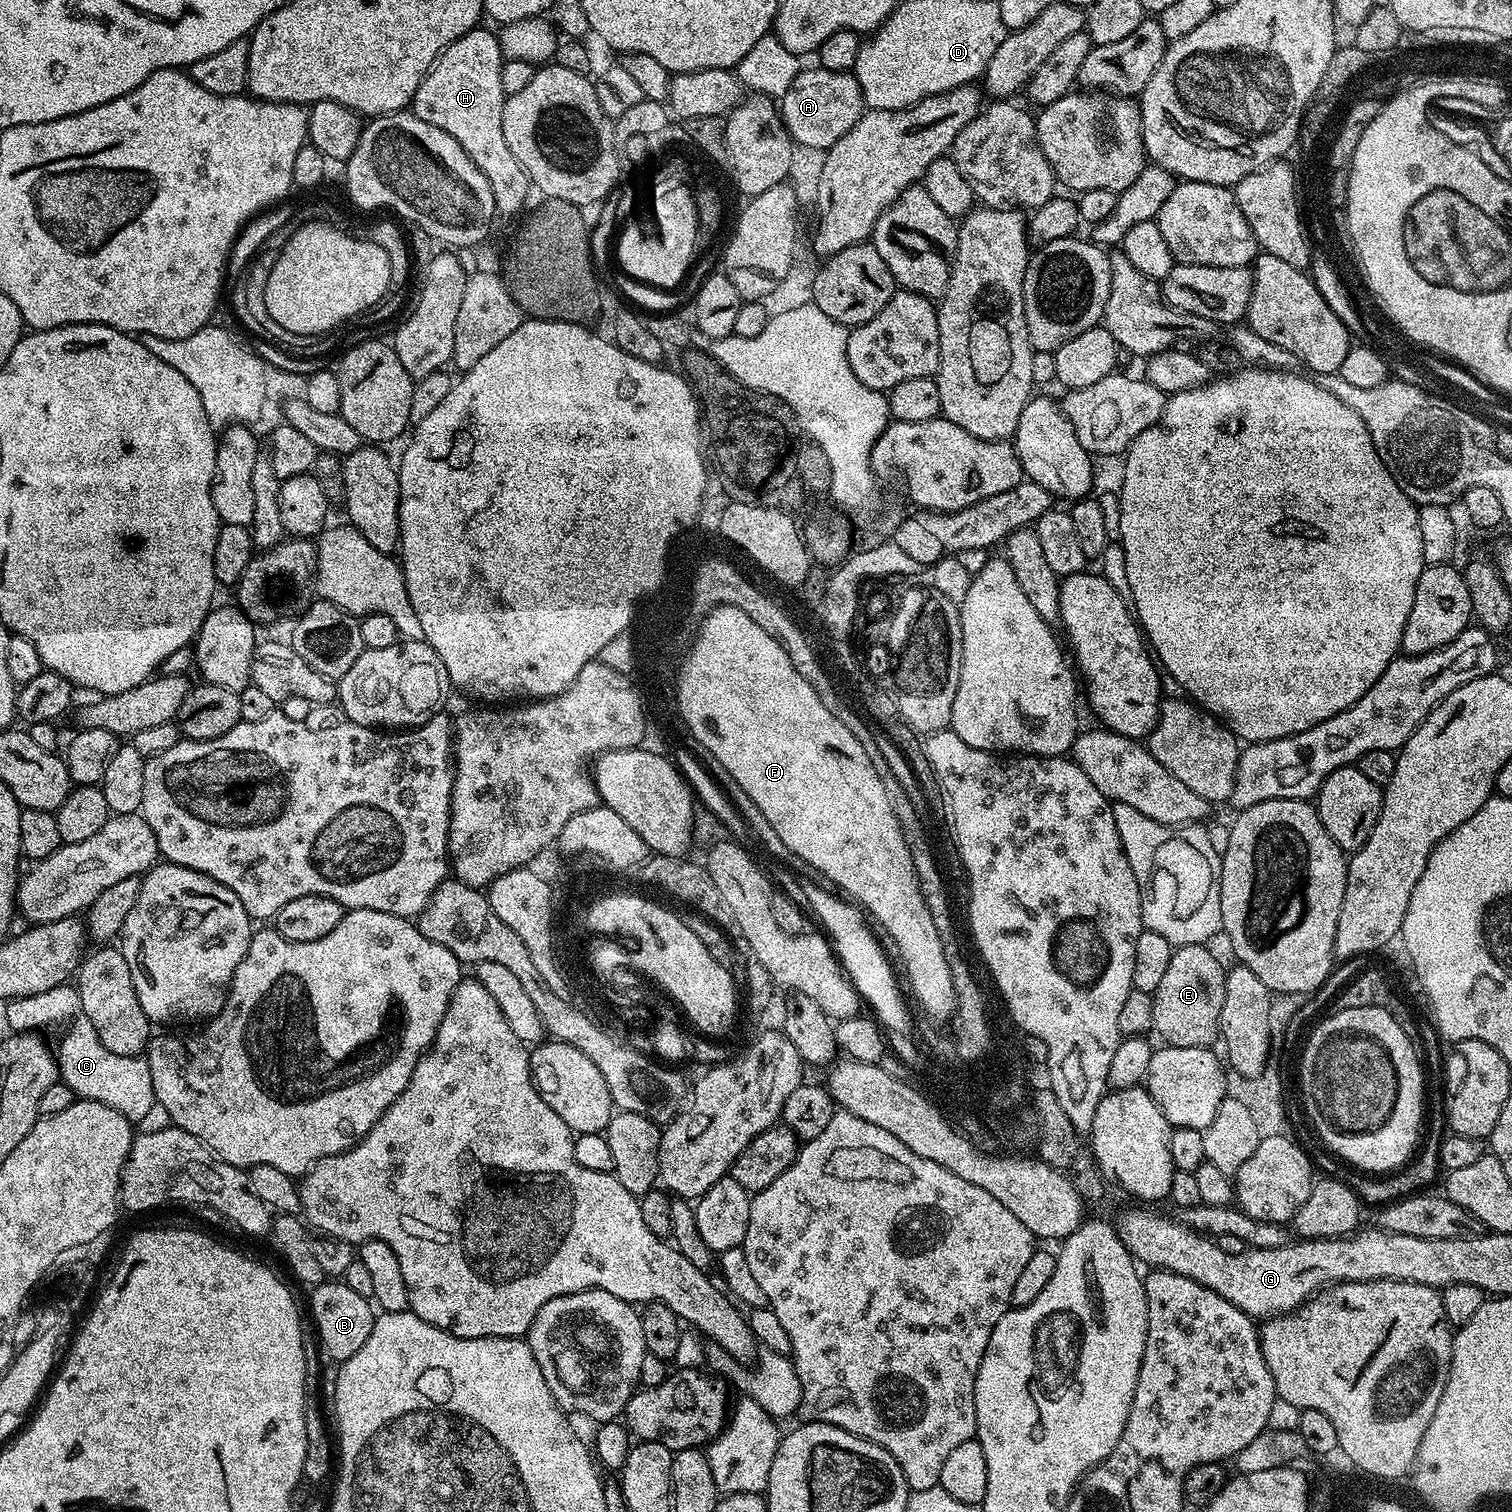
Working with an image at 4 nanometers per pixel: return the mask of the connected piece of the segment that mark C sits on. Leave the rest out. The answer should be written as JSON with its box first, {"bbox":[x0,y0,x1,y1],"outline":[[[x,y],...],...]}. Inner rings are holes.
{"bbox":[6,985,155,1122],"outline":[[[60,985],[42,994],[24,996],[9,1001],[6,1005],[6,1020],[16,1032],[34,1032],[42,1026],[73,1022],[56,1048],[59,1077],[81,1099],[100,1101],[117,1109],[128,1120],[139,1122],[155,1109],[153,1082],[147,1059],[114,1054],[103,1046],[98,1032],[80,1011],[80,999],[73,985]]]}

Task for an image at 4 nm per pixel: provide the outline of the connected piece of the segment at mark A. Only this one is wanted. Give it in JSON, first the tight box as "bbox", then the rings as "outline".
{"bbox":[779,66,866,150],"outline":[[[819,66],[805,67],[794,78],[794,86],[779,101],[780,116],[793,141],[804,148],[826,150],[842,138],[866,111],[863,92],[852,72],[835,72]]]}

